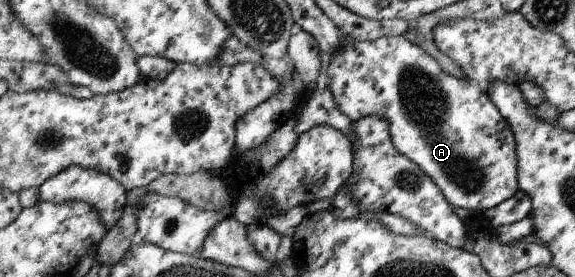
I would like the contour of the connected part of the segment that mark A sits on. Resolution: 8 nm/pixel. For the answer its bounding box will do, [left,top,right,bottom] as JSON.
[327,35,520,215]

